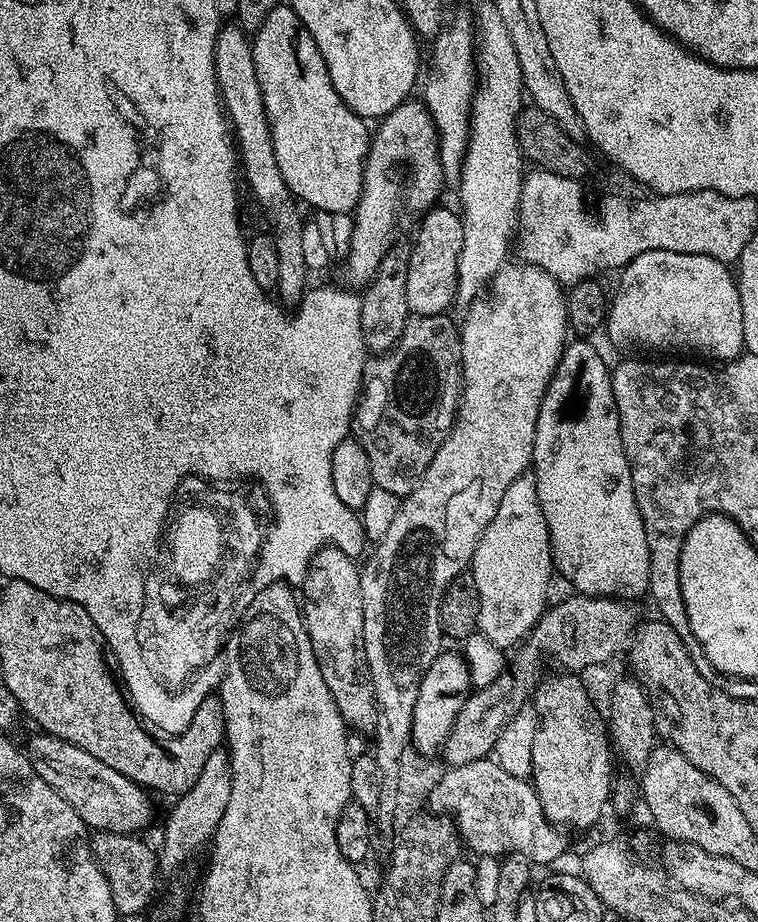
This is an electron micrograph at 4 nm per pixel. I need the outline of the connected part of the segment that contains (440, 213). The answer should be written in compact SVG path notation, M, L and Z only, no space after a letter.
M433 207L423 213L412 252L407 253L406 302L409 313L414 316L439 316L447 313L451 304L457 303L458 262L464 241L464 222L455 207L440 207Z

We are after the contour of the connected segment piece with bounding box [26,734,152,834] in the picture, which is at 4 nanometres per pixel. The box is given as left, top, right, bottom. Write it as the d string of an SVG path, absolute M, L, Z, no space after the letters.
M36 734L26 747L28 761L34 770L70 806L74 806L74 814L82 818L82 822L90 830L96 832L143 833L143 828L152 820L152 804L148 801L149 793L134 783L126 774L118 774L114 766L106 766L106 762L98 762L94 754L86 754L78 746L66 742L57 736Z

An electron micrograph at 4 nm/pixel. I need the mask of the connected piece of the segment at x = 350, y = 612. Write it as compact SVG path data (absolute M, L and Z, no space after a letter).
M337 546L321 548L310 562L308 573L304 575L302 591L304 591L304 596L302 592L304 625L308 631L310 646L314 650L314 658L322 670L322 678L326 678L326 690L330 690L344 723L349 729L360 734L375 733L378 710L374 686L366 662L366 642L362 638L362 586L357 561L347 556Z

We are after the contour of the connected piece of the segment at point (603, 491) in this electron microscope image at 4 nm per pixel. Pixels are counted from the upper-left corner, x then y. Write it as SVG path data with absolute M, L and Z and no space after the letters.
M584 338L573 339L554 370L554 378L538 414L531 471L536 477L538 502L546 518L555 571L559 575L561 572L581 596L615 596L617 600L636 602L640 595L643 597L647 593L650 578L646 530L634 498L630 462L622 446L612 374L609 365L604 365L599 350L588 343L592 342Z

